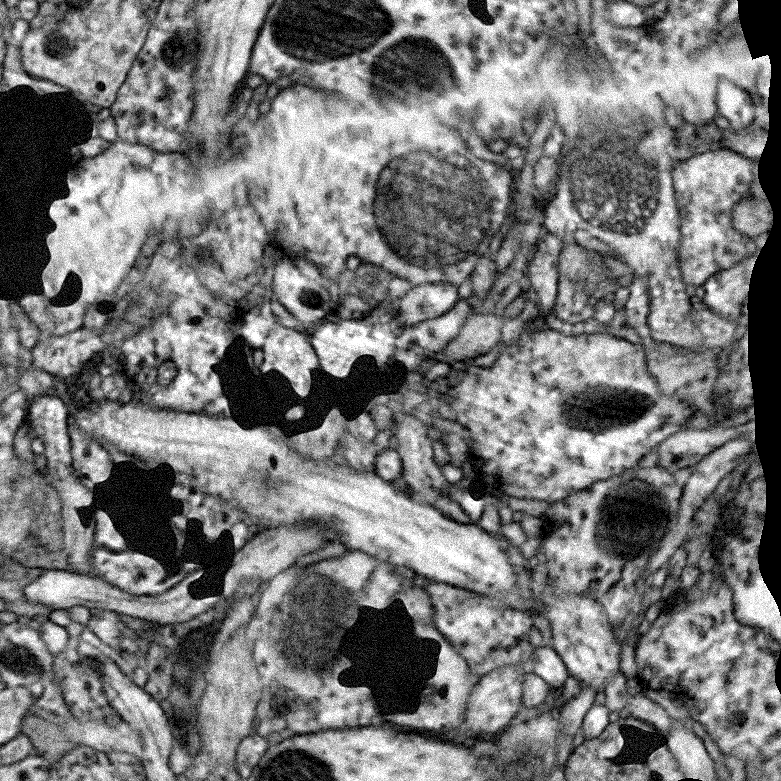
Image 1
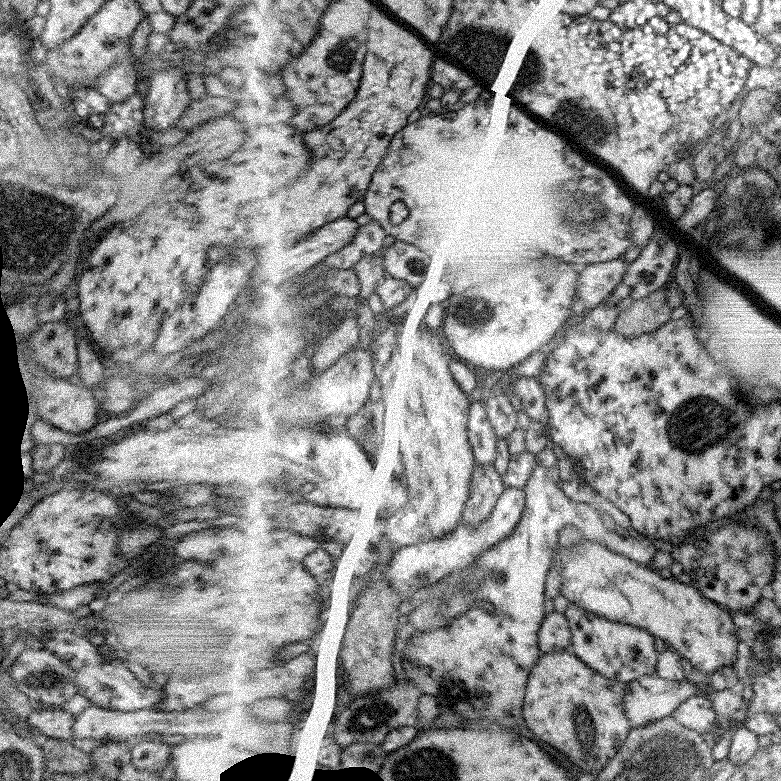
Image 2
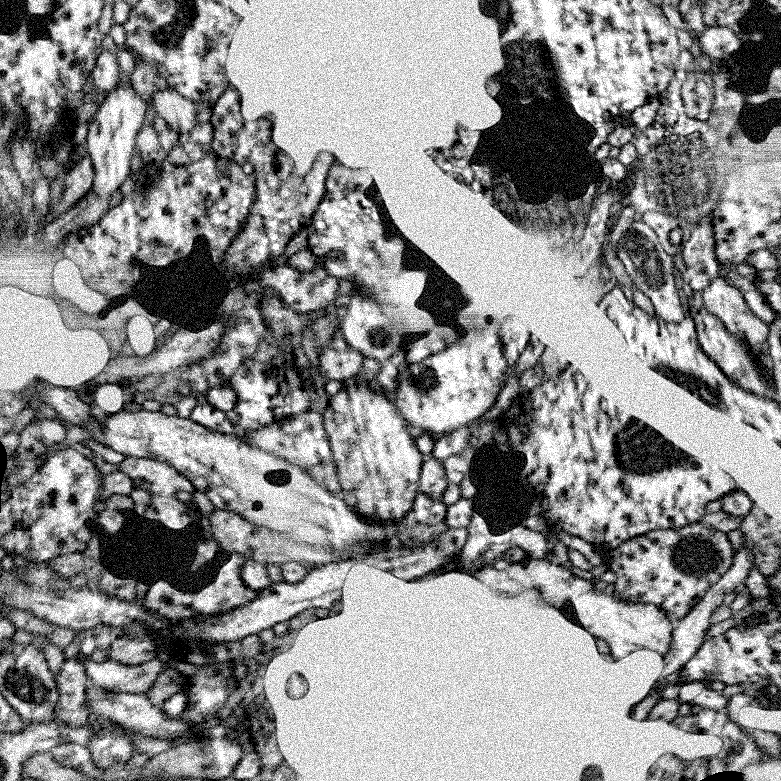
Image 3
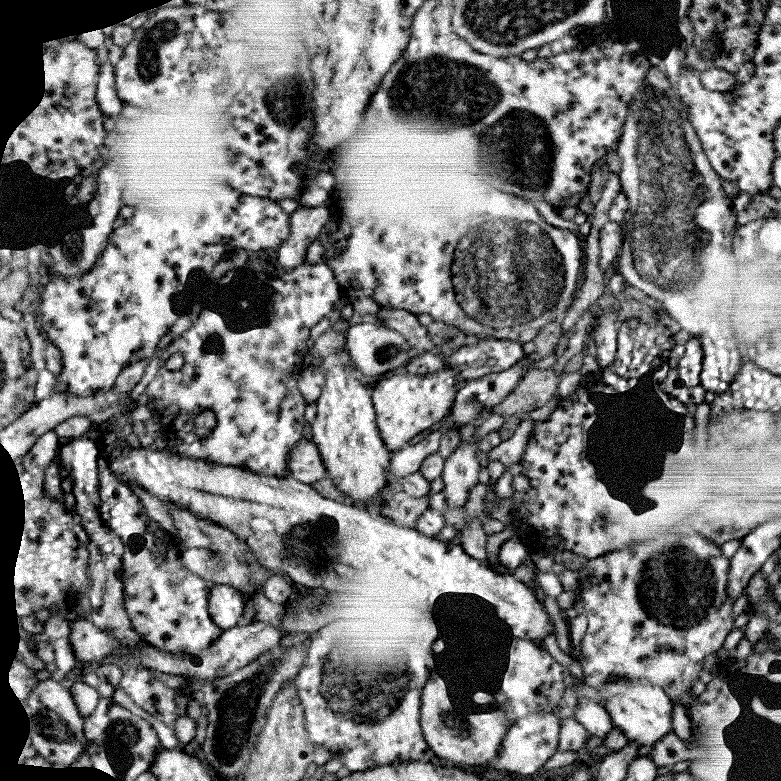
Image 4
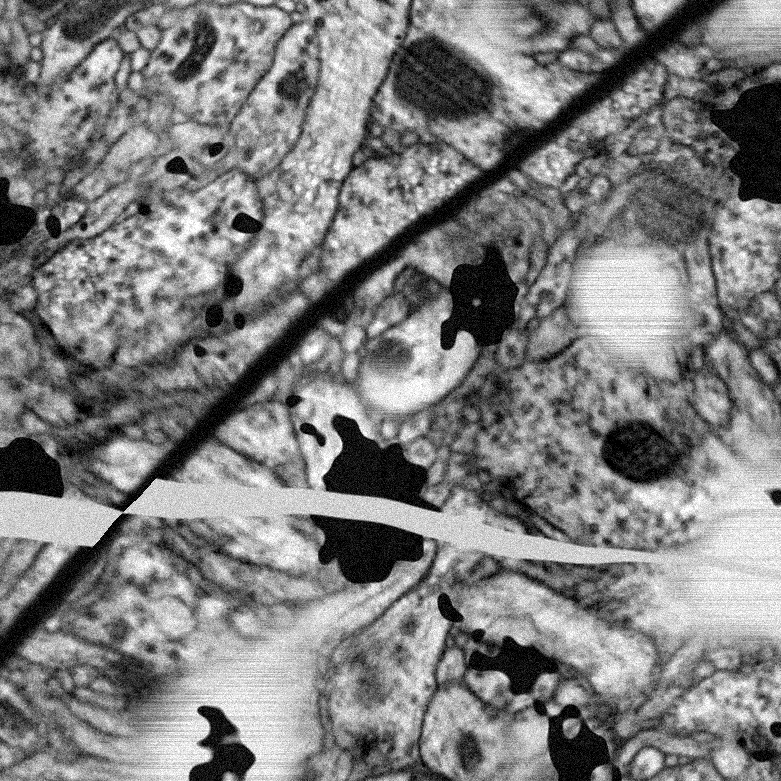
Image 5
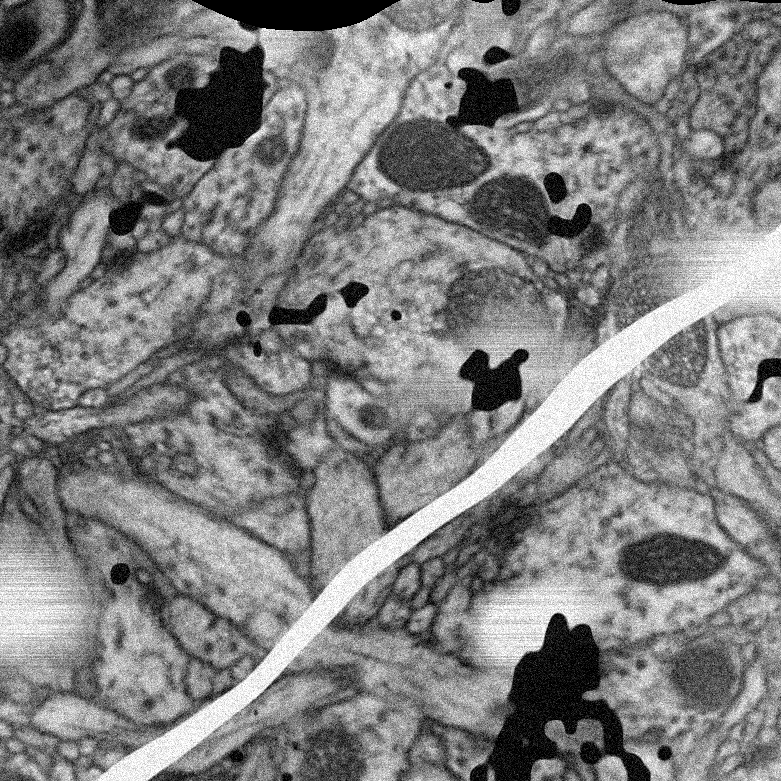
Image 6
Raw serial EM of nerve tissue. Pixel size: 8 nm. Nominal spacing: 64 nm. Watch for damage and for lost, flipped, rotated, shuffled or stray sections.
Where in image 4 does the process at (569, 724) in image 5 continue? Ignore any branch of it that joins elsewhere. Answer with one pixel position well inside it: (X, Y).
(527, 748)

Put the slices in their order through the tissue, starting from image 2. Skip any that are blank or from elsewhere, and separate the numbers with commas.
2, 5, 3, 6, 1, 4

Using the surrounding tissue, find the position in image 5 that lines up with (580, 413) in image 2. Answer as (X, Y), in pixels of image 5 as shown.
(507, 438)

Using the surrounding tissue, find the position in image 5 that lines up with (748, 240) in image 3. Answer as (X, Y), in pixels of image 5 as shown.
(748, 283)

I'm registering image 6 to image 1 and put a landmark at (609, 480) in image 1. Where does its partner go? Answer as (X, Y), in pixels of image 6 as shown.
(672, 634)

